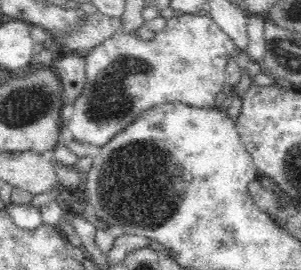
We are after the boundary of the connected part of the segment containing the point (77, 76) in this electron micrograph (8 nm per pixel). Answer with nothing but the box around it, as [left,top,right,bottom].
[52,52,86,105]

